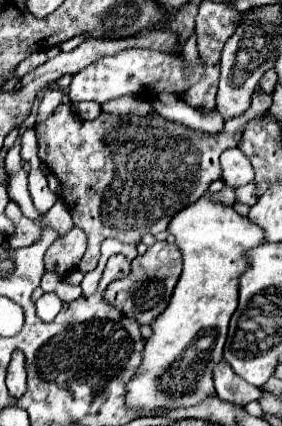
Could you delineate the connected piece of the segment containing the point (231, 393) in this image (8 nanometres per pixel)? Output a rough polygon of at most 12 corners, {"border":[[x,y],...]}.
{"border":[[216,363],[214,387],[220,399],[246,405],[260,389],[240,379],[228,363]]}

